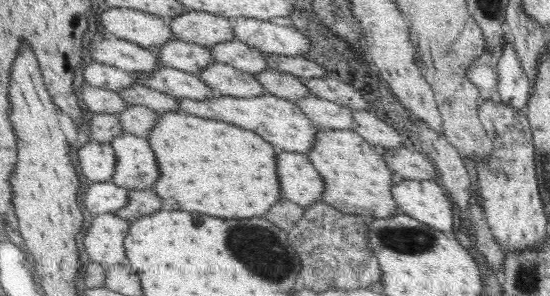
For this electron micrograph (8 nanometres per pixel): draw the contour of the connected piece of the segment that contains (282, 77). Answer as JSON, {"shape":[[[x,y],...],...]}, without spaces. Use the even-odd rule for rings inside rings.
{"shape":[[[265,69],[253,74],[267,94],[296,101],[310,97],[312,92],[302,83],[301,77],[275,69]]]}

